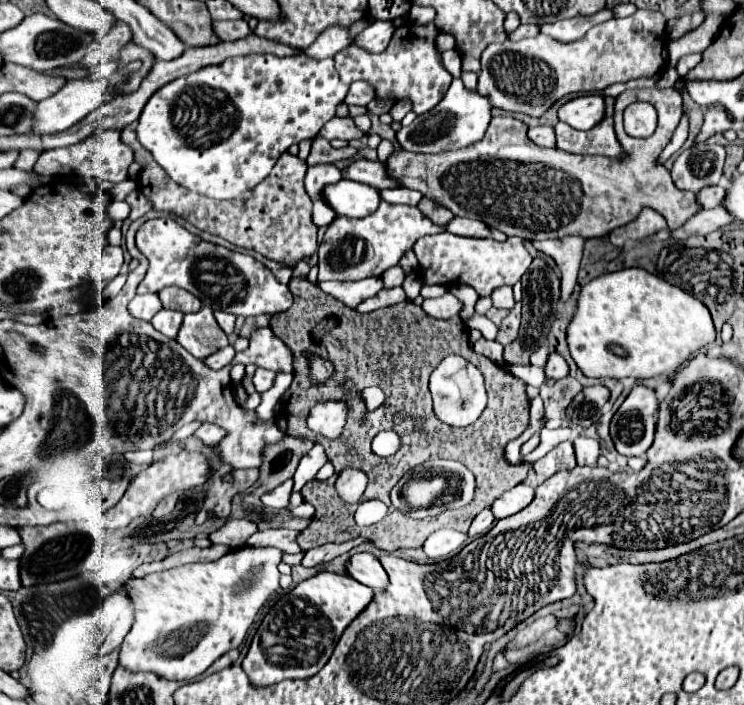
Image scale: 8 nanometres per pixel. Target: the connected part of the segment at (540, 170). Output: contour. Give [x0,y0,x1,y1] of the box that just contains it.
[387,88,701,240]

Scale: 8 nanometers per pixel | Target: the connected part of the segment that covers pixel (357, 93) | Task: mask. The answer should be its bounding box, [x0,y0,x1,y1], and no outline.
[345,82,375,106]

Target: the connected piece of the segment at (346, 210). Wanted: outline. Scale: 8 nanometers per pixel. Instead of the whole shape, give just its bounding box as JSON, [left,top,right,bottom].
[325,178,381,218]

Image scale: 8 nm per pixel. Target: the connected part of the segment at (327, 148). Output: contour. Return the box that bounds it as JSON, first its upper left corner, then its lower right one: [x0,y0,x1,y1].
[307,138,357,166]

